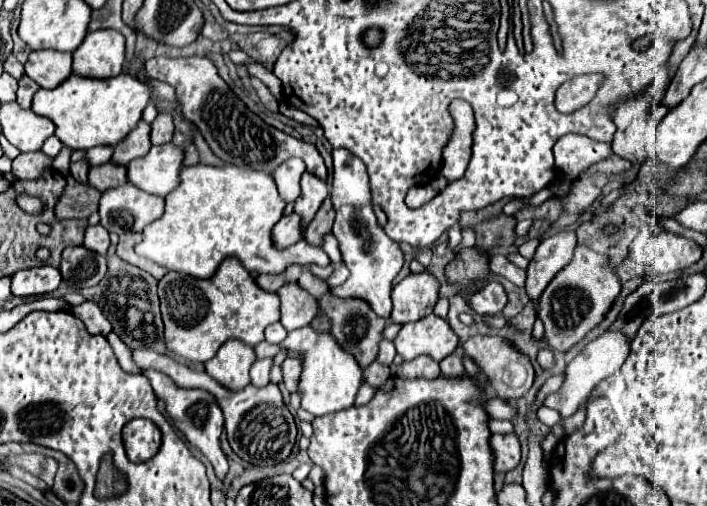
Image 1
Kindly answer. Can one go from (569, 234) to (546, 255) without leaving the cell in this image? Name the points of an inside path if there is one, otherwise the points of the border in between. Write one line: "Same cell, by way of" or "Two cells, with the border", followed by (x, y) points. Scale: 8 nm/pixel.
Same cell, by way of (545, 248)

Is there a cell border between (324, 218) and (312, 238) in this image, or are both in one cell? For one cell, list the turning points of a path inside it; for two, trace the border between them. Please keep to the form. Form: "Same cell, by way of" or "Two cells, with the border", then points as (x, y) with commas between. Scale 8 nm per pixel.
Same cell, by way of (311, 228)

